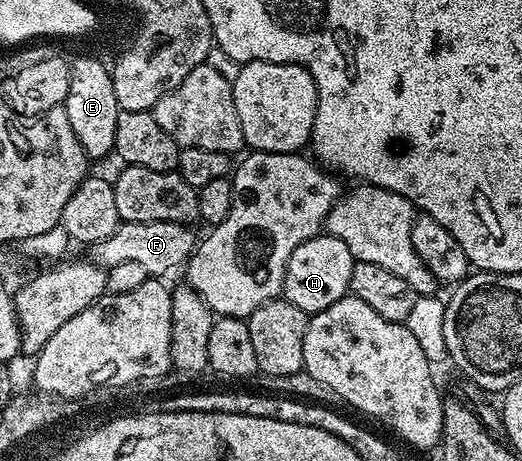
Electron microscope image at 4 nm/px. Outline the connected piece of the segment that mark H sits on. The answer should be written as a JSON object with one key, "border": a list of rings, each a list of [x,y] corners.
{"border":[[[317,235],[306,239],[306,243],[298,243],[286,263],[283,300],[294,303],[294,307],[302,307],[309,315],[326,311],[330,303],[338,303],[338,299],[349,296],[350,271],[354,271],[356,263],[356,258],[350,255],[350,247],[346,247],[342,239]]]}

